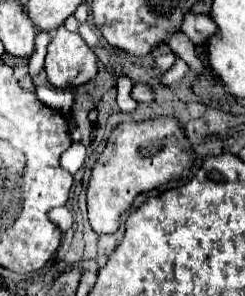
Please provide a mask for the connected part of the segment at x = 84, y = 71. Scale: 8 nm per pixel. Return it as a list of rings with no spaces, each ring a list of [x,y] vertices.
[[[58,27],[48,45],[44,69],[54,87],[78,87],[96,77],[98,59],[78,33]]]

